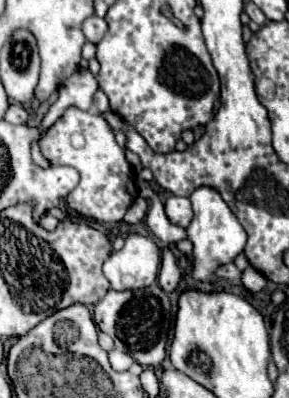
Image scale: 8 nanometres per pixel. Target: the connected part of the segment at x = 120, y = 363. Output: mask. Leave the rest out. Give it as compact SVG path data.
M119 350L109 352L109 360L111 360L111 366L113 366L115 370L127 370L127 368L133 364L133 360L131 360L127 354L119 352Z

